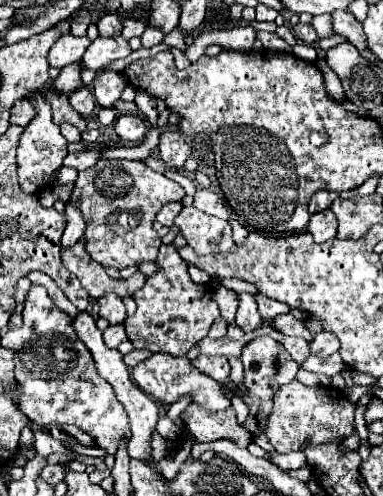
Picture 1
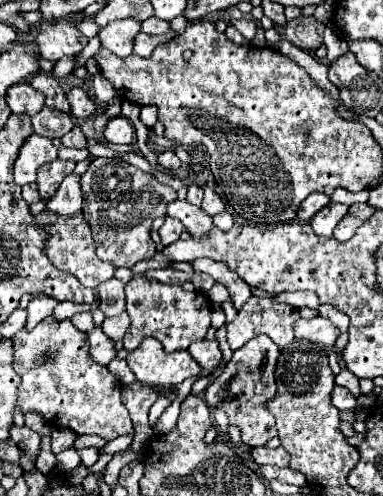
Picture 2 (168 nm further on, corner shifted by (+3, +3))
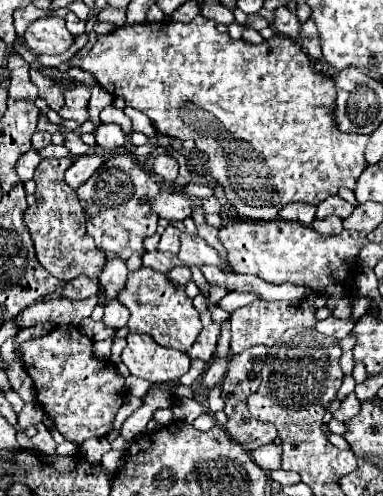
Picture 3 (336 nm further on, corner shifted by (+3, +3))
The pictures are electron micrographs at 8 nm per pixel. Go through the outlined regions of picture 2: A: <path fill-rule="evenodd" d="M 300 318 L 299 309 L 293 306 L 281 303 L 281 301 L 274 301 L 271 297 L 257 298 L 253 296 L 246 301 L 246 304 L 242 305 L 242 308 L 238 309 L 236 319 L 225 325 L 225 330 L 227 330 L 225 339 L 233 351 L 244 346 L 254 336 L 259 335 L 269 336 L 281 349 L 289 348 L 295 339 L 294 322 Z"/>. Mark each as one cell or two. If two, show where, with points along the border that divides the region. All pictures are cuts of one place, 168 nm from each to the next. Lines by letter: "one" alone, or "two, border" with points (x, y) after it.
A: one

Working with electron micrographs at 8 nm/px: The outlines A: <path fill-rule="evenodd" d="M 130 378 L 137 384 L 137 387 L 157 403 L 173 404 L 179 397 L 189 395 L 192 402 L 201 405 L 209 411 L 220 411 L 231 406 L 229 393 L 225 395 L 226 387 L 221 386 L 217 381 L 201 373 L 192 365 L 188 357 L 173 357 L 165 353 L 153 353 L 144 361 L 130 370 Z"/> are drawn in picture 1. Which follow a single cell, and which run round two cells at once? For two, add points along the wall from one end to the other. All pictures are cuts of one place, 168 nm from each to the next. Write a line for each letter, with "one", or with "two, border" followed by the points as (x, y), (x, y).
A: one

